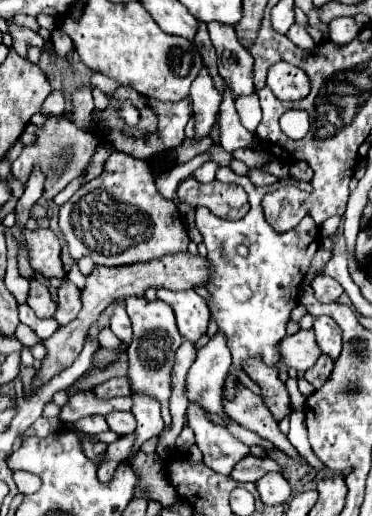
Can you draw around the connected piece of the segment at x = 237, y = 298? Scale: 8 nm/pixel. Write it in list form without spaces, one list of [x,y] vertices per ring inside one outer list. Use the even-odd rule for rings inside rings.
[[[221,166],[215,178],[219,182],[231,182],[243,186],[243,190],[249,196],[251,210],[241,220],[229,222],[211,216],[211,210],[207,208],[197,208],[197,228],[207,246],[209,252],[207,260],[211,264],[211,280],[207,284],[207,290],[211,292],[213,300],[209,308],[219,324],[219,330],[223,330],[227,336],[227,344],[233,354],[233,364],[237,370],[243,370],[245,360],[253,356],[259,356],[267,366],[273,366],[279,362],[277,344],[285,336],[289,312],[297,306],[299,284],[303,282],[311,266],[311,260],[321,244],[321,236],[319,226],[313,224],[313,218],[309,214],[303,216],[303,220],[293,230],[277,232],[265,220],[261,200],[265,194],[281,188],[285,182],[295,184],[305,192],[313,192],[313,188],[311,184],[295,182],[293,178],[281,180],[273,186],[253,186],[247,176],[235,174],[229,166]],[[237,244],[249,246],[247,258],[239,258],[239,254],[235,252]]]

